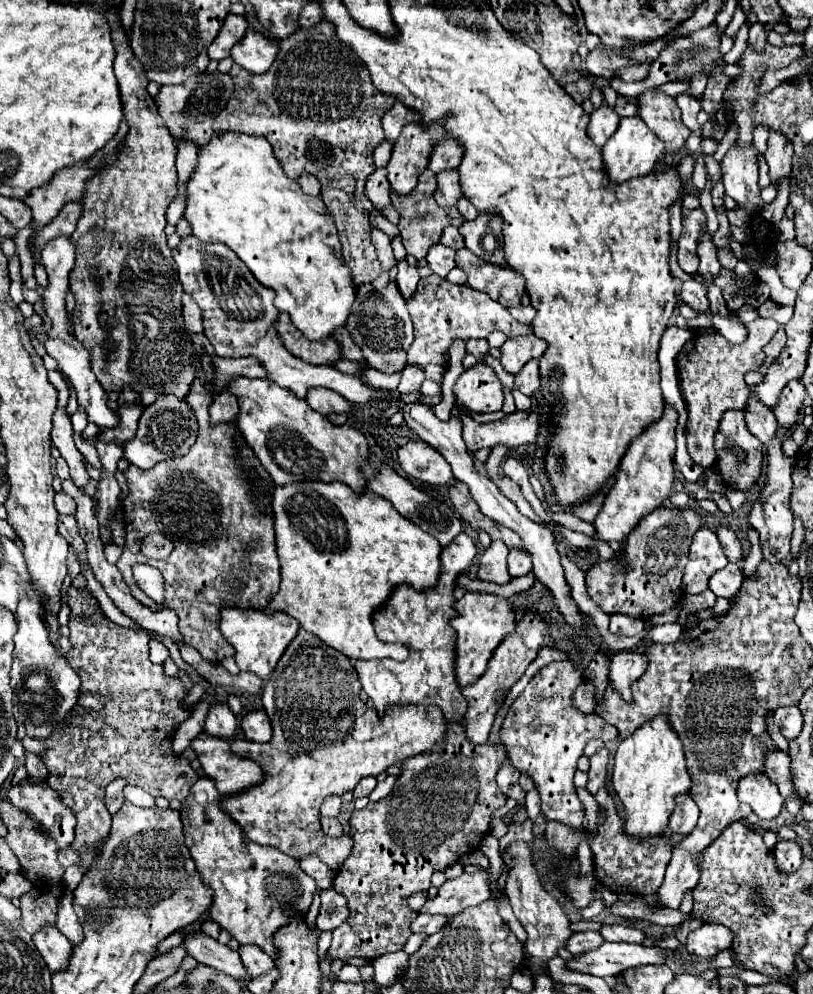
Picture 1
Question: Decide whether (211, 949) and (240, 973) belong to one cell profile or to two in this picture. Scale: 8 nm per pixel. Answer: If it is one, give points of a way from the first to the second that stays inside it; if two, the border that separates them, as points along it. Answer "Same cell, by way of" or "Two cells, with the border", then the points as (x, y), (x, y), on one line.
Same cell, by way of (228, 962)

